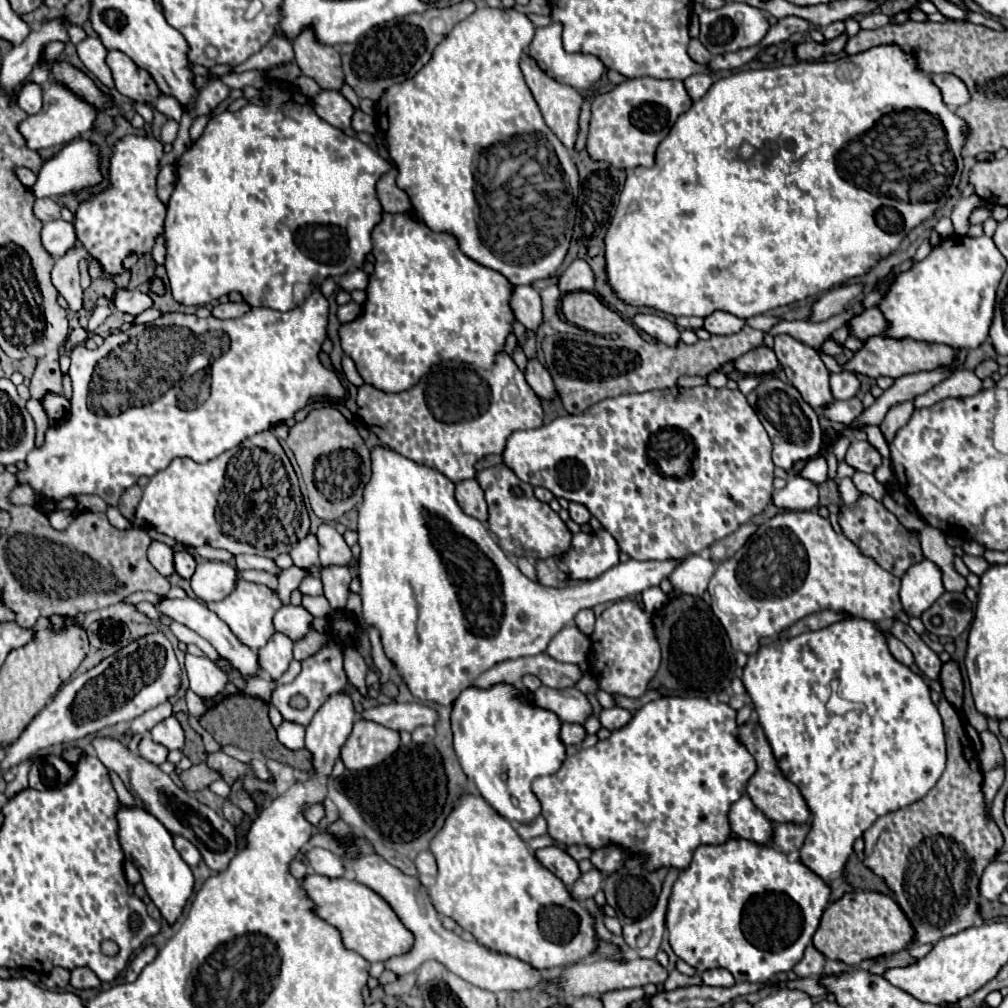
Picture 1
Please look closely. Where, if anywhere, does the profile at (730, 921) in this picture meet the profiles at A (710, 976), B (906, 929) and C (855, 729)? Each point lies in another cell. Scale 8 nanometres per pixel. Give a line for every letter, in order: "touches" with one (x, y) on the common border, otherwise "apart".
A: touches (723, 968)
B: touches (819, 922)
C: touches (814, 872)

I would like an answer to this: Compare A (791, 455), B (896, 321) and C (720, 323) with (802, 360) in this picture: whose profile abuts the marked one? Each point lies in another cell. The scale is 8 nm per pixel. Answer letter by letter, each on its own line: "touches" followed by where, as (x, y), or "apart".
A: touches (801, 397)
B: apart
C: apart

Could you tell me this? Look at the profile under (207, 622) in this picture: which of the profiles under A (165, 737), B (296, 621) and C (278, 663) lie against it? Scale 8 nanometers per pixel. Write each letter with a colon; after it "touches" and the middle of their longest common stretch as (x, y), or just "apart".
A: apart
B: apart
C: touches (258, 663)

